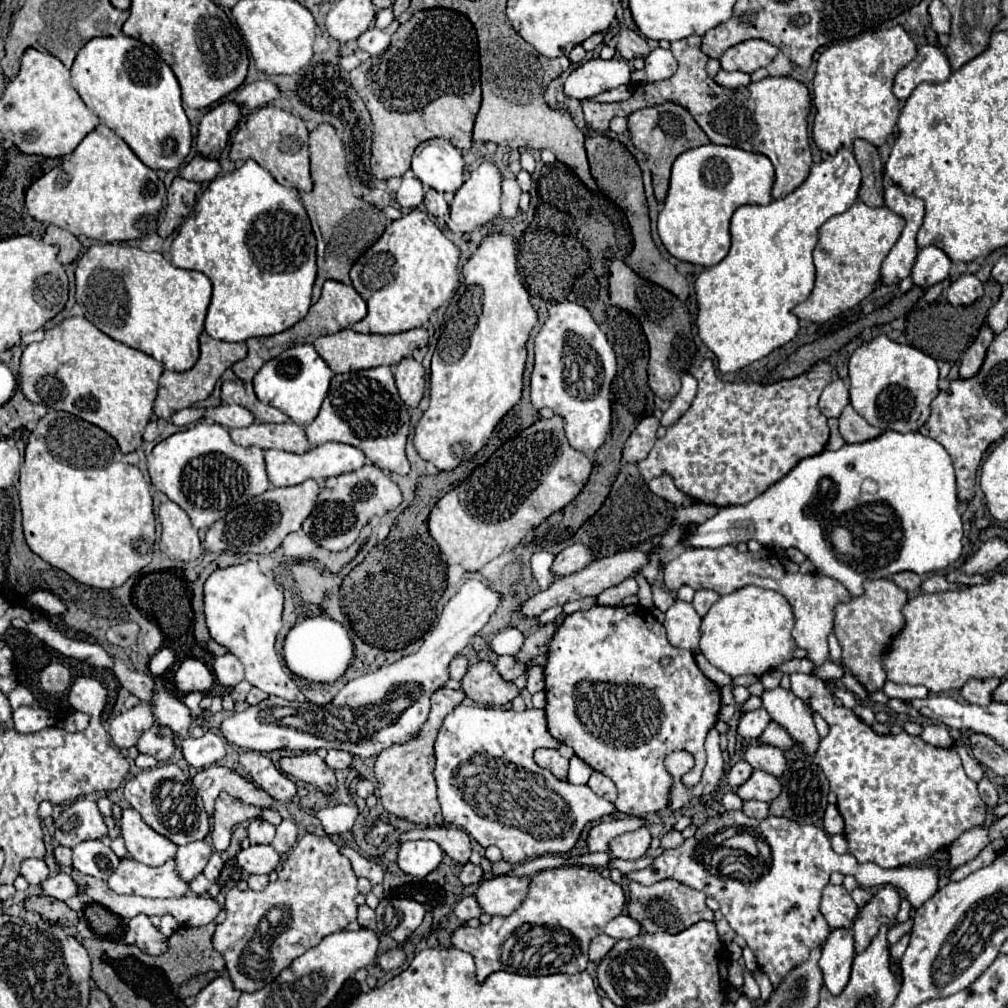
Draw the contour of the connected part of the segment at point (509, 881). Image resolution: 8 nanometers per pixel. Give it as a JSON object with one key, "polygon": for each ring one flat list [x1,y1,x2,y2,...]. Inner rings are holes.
{"polygon":[[510,874,482,880,476,892,476,900,490,916,510,916,528,896,528,884,528,876,518,878]]}

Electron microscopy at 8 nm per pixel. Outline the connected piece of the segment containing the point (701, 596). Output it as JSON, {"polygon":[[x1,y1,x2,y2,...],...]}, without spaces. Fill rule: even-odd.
{"polygon":[[696,590,694,600,692,600,692,606,694,606,694,610,696,610,700,616,704,616,718,598,720,598,720,596,718,596,714,590]]}

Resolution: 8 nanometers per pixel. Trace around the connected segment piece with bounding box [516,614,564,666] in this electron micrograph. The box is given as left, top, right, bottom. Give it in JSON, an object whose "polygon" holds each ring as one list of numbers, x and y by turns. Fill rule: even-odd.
{"polygon":[[560,614,554,622,550,622,550,624,542,626,542,628,538,628,536,632,532,632,532,634,526,638,526,642,524,642,524,646,522,646,522,650,520,650,520,654,518,654,516,658,528,664,530,658,532,658,532,654,534,654,534,658,538,660,538,664,544,666,544,662,546,662,546,644,548,644,548,640,552,638,556,626,558,626,562,620,564,620,564,614]]}

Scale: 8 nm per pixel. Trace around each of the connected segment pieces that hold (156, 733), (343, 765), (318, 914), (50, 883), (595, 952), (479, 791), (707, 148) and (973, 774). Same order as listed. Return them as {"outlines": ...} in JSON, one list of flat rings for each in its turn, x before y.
{"outlines":[[[154,724,150,730,146,730,142,734,142,738,138,740,136,748,142,754,150,754,150,756,156,756,160,762,166,762,166,760,170,760,170,756,176,750,174,734,172,734,170,728]],[[328,750,326,764,328,764,332,770,346,770,346,768,350,768,350,764,352,764,352,756,350,756,348,752,342,752,342,750]],[[306,834,302,840,296,842,288,858,284,860,278,880,270,882,262,892,256,890,242,892,236,886,230,888,226,894,228,916,216,928,212,942,214,948,222,952,234,986,238,986,240,992,250,992,270,984,280,974,280,970,290,966,290,962,302,956,306,950,310,950,310,946,318,946,324,936,344,930,348,922,356,920,356,902,354,902,356,896,358,896,356,876,352,872,350,860,344,854,340,854,340,848,328,836,318,834]],[[60,872,60,874,52,876,52,878,48,878,46,882,42,882,42,884,40,884,40,890,42,890,42,894,46,894,46,896,54,896,54,898,58,898,58,900,68,900,68,898,76,896,78,892,82,892,84,888,78,886,78,882,72,880,70,874]],[[608,934,596,936,596,938,590,942,590,960,598,964,598,962,612,950,614,942,616,942,616,940,614,940,612,936,608,936]],[[456,706,446,718,444,718,444,724,434,740,434,758,436,758,436,764,434,764,434,778,436,778,436,788,438,788,438,802,442,806,442,814,444,814,444,822,448,826,458,826,462,830,466,830,478,844,482,844,484,848,490,846,490,844,496,844,500,850,502,850,502,856,506,862,510,864,520,864,520,862,526,862,526,860,532,860,536,856,542,856,542,854,566,854,568,850,572,850,572,846,576,844,582,828,592,822,592,820,600,820,602,816,608,816,608,814,614,814,616,812,616,806,600,796,596,796,588,786,574,786,570,782,560,782,558,778,554,778,554,774,550,774,550,770,546,768,540,768,532,754,536,748,558,748,560,742,548,732,546,728,546,716,544,716,544,710,526,710,526,712,514,712,512,708,510,710,504,710,504,708,484,708,484,706]],[[704,144,704,146,682,152,674,160,670,190,668,190,662,212,658,214,658,236,664,248,674,258,690,262,690,264,698,264,704,268,718,264,728,254,728,248,730,248,728,224,734,210,744,204,770,204,772,184,774,184,774,168,764,154,754,154,734,146,718,146,718,144]],[[954,744,954,750,960,754,960,758,962,758,962,766,964,766,964,772,966,772,966,776,968,778,972,778,974,782,978,782,978,780,982,780,982,776,984,776,984,770,982,770,982,766,968,754,968,750,964,748,964,746,960,746,960,744]]]}

